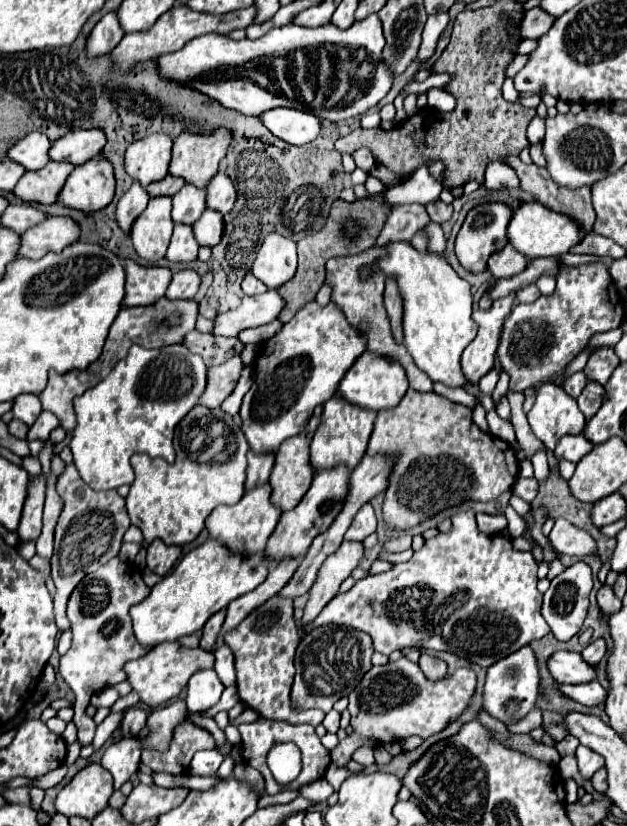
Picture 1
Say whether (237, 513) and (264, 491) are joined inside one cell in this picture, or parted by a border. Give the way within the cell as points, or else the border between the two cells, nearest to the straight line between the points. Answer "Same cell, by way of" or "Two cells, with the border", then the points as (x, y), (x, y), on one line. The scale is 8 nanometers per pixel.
Same cell, by way of (242, 517)

